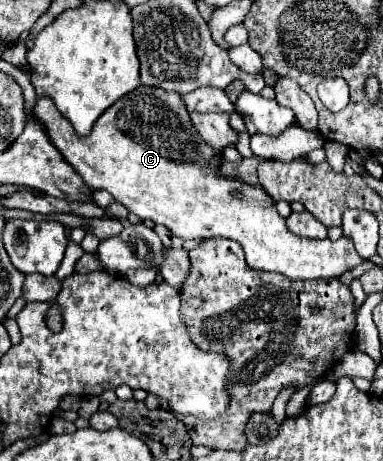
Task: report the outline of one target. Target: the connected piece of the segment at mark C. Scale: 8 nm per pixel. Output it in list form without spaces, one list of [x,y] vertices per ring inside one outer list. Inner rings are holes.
[[[140,85],[132,93],[124,95],[116,105],[108,107],[106,113],[98,117],[90,135],[78,135],[72,129],[72,123],[62,117],[62,113],[52,105],[52,99],[38,97],[36,109],[32,109],[40,121],[44,121],[44,131],[48,139],[60,149],[62,157],[72,165],[72,169],[84,179],[90,189],[106,189],[118,203],[126,205],[130,213],[138,215],[144,221],[154,221],[156,225],[168,227],[176,237],[182,239],[212,239],[226,237],[242,245],[246,261],[252,269],[276,271],[288,279],[318,281],[318,279],[340,279],[346,271],[362,265],[364,259],[358,257],[350,239],[340,237],[338,241],[330,239],[302,239],[292,235],[286,229],[284,219],[276,213],[274,201],[266,195],[262,187],[244,183],[242,179],[220,177],[218,171],[210,167],[210,157],[216,153],[208,143],[196,133],[188,111],[178,93],[164,89]]]

